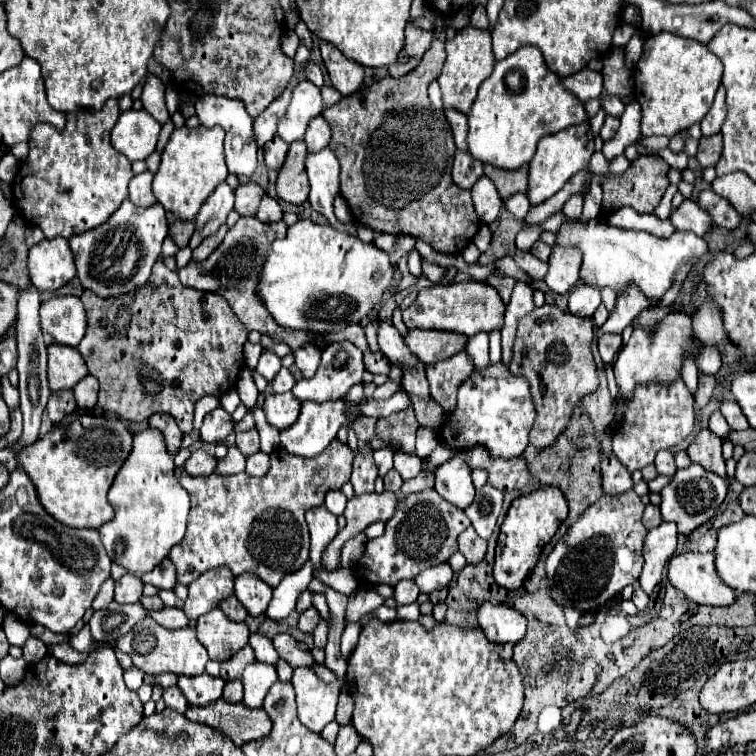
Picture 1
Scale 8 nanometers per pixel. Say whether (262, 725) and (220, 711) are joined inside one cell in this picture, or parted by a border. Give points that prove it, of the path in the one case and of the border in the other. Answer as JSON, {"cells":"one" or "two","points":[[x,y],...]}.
{"cells":"one","points":[[241,721]]}

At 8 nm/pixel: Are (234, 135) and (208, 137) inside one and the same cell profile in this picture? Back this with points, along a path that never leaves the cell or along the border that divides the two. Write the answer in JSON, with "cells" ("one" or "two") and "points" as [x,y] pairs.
{"cells":"two","points":[[200,125],[203,125],[204,127],[215,127],[216,125],[223,127],[223,130],[225,131],[225,164],[227,165],[228,171],[230,173]]}

